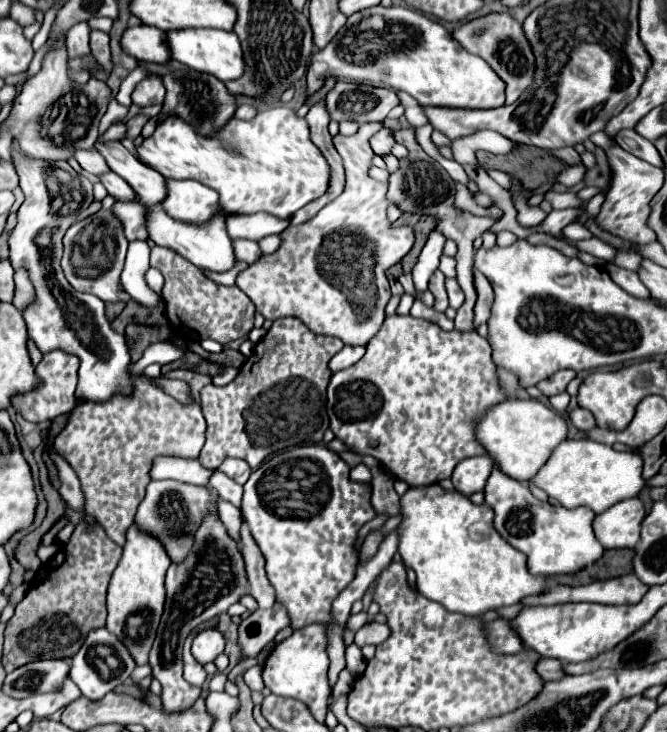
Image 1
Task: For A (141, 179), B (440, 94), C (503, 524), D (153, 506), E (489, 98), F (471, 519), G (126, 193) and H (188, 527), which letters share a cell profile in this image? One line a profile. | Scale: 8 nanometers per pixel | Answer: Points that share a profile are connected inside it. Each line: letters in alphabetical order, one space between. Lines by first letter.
A
B E
C
D H
F
G

